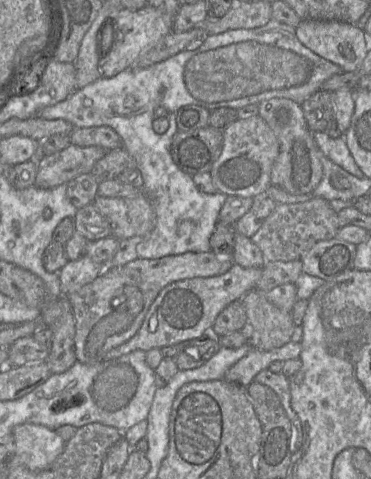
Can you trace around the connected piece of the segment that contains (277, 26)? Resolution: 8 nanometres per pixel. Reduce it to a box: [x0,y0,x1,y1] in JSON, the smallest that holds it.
[36,19,344,259]

